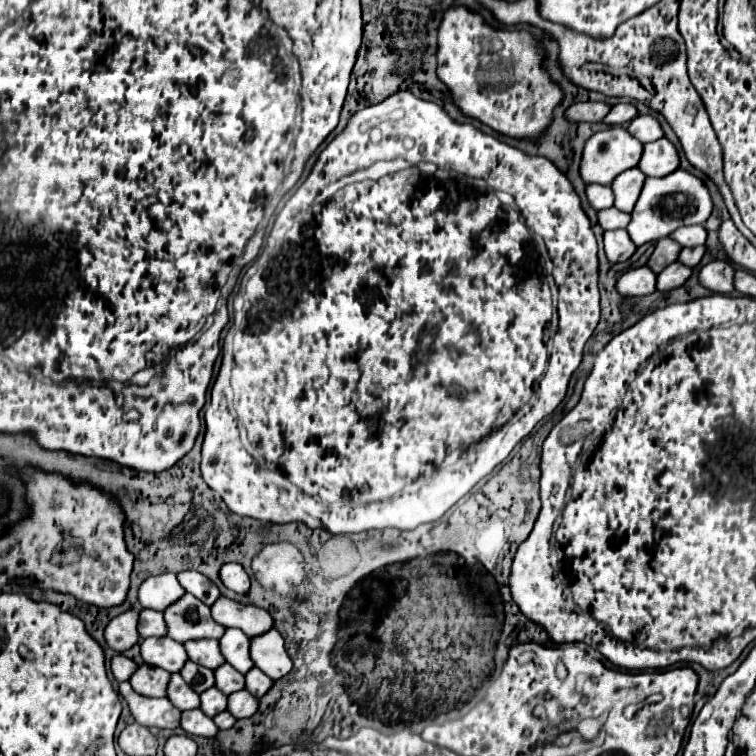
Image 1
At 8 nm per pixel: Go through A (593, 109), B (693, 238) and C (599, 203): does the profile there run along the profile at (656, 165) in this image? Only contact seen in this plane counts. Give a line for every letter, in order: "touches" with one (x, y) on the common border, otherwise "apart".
A: apart
B: apart
C: apart

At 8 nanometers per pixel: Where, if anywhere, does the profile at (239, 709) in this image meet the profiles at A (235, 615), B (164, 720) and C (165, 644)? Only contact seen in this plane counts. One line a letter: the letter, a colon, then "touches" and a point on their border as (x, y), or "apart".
A: apart
B: apart
C: apart

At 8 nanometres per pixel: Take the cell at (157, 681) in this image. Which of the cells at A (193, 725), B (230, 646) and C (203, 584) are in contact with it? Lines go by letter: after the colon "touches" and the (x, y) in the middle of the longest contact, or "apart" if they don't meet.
A: apart
B: apart
C: apart

